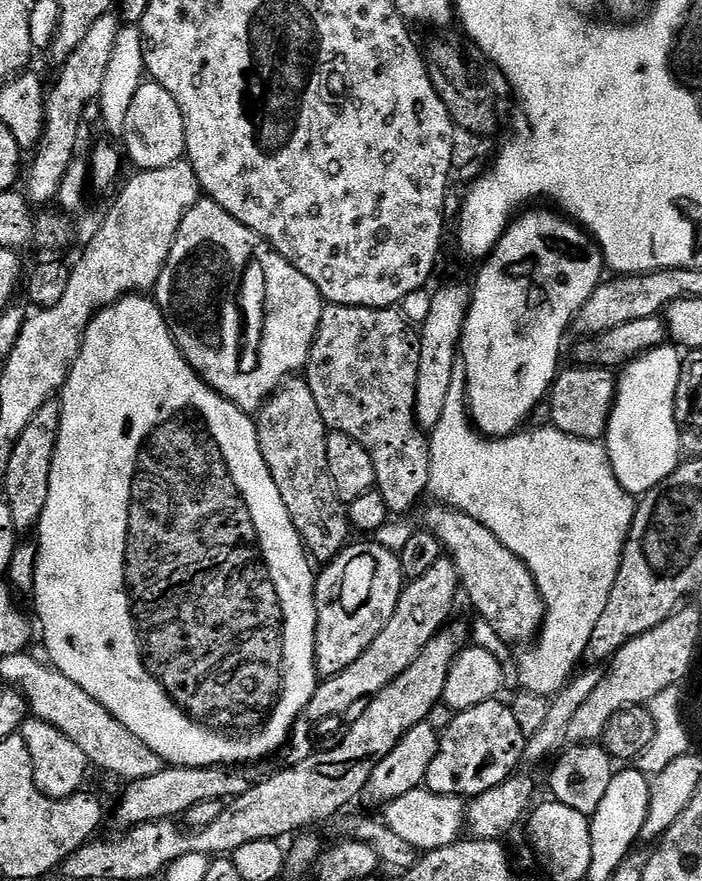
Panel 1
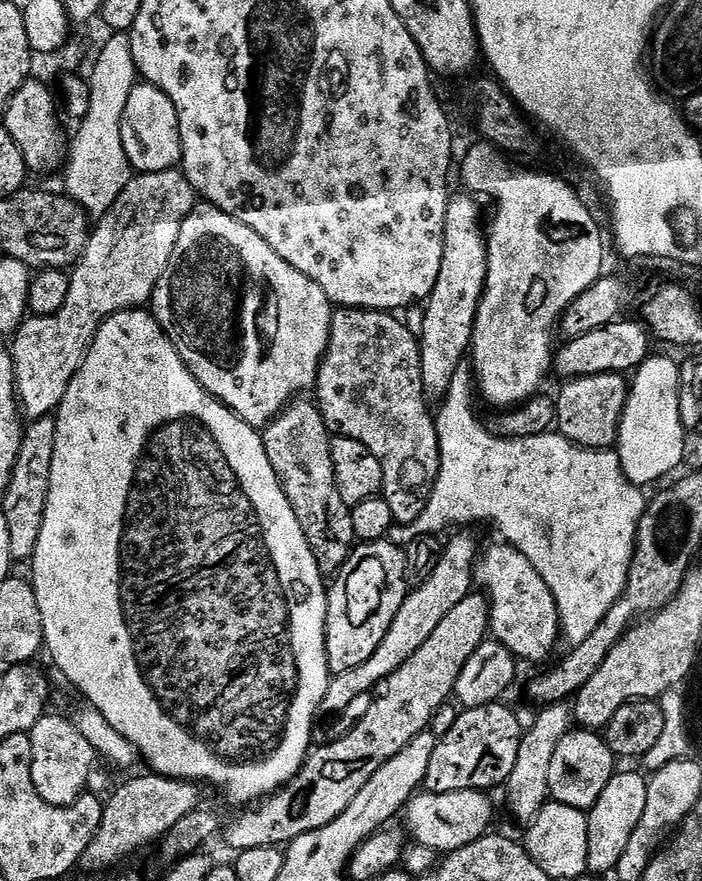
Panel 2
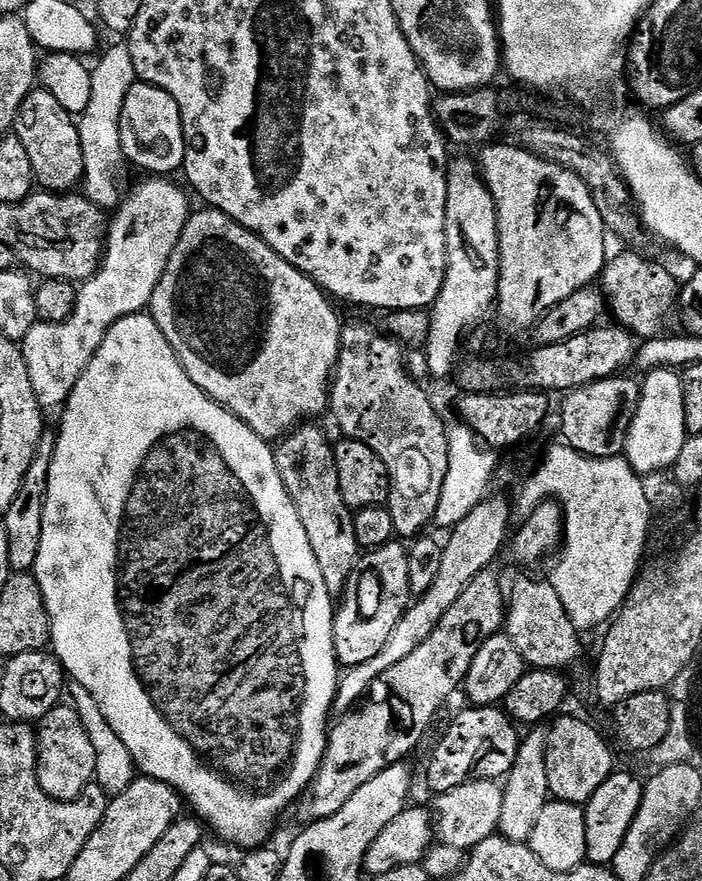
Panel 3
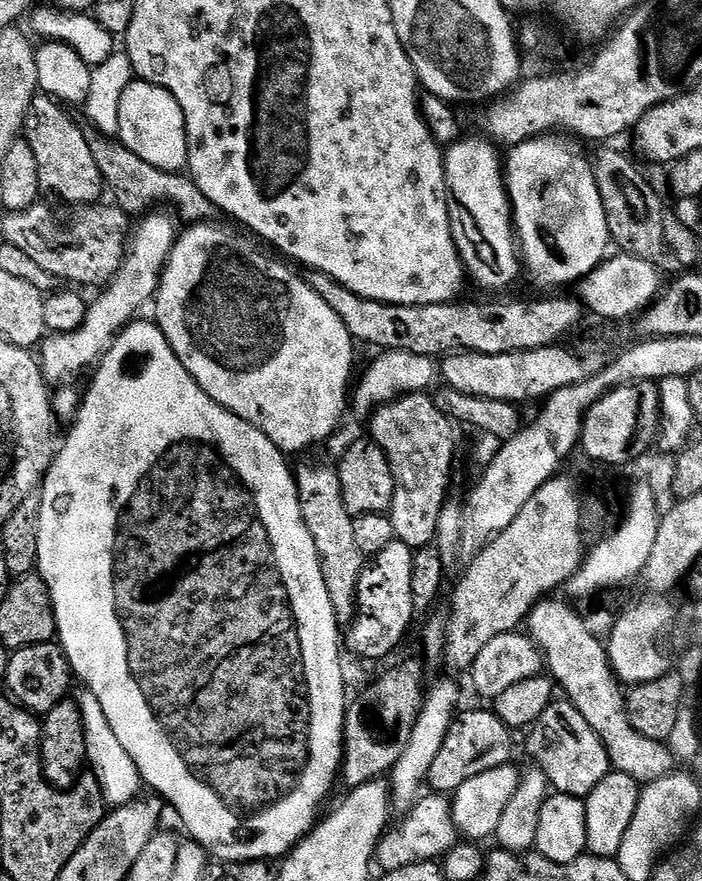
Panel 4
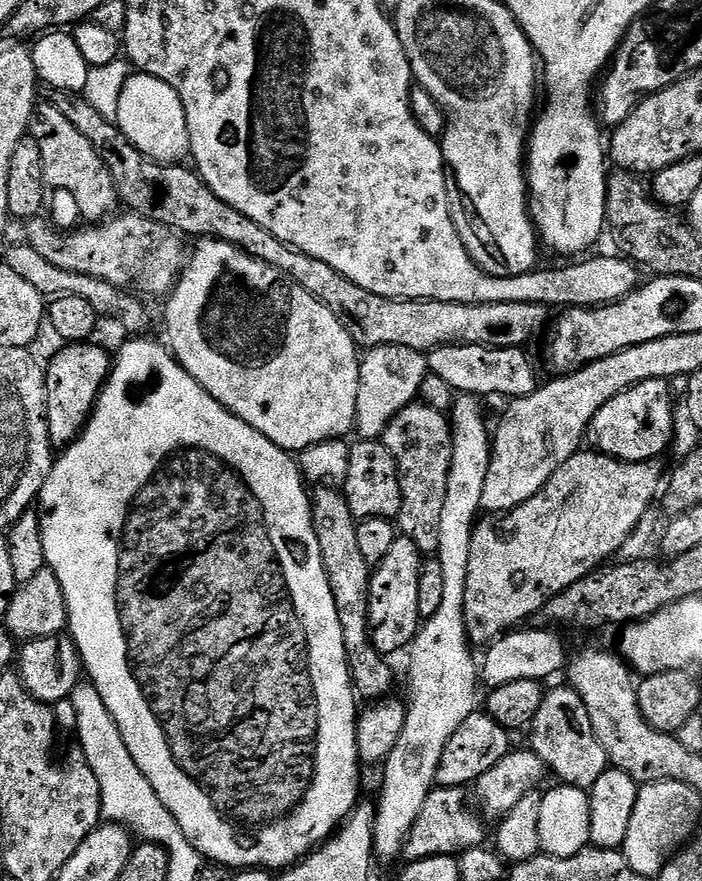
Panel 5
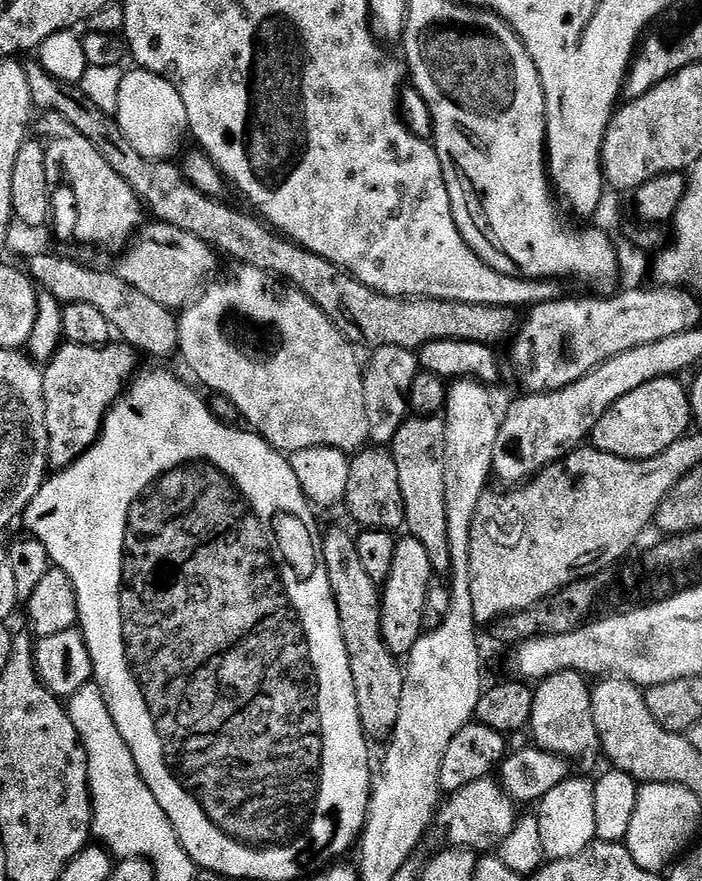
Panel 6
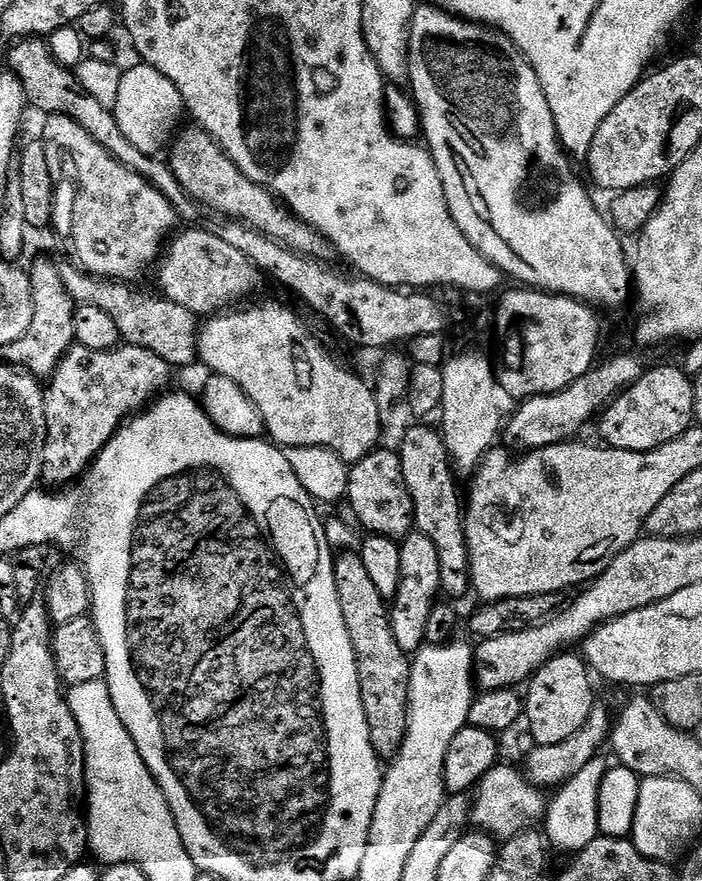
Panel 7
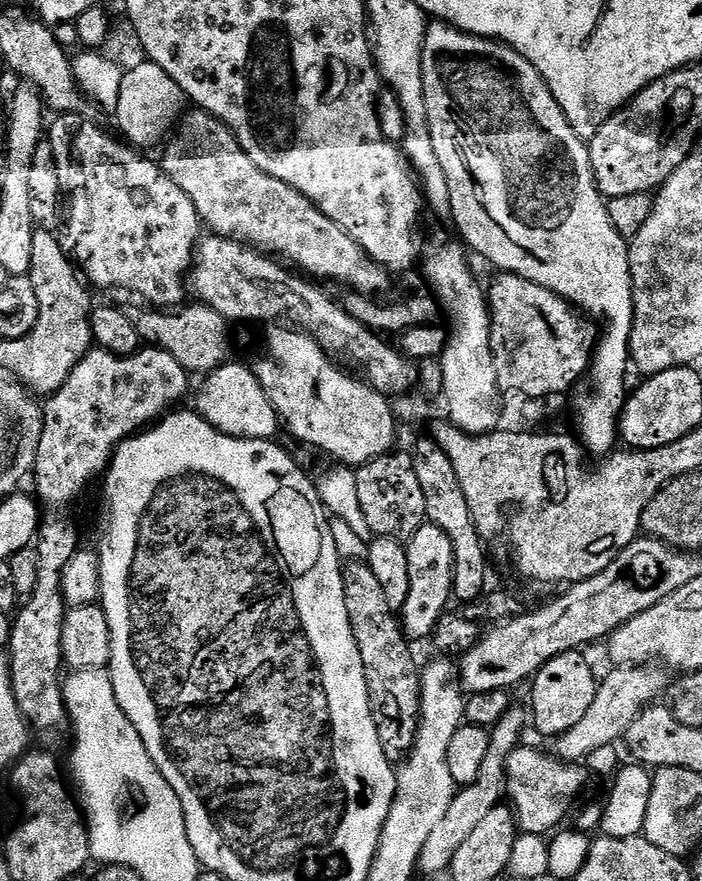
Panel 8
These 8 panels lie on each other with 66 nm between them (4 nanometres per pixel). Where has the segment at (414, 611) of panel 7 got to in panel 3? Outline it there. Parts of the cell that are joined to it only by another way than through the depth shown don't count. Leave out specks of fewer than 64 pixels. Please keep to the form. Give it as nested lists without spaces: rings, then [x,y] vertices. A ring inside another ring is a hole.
[[[389,542],[380,548],[365,551],[350,574],[344,595],[339,597],[332,617],[332,629],[336,663],[341,669],[362,666],[362,662],[370,662],[370,658],[376,657],[378,650],[390,642],[394,628],[413,599],[408,549],[403,543],[396,543],[400,542]]]

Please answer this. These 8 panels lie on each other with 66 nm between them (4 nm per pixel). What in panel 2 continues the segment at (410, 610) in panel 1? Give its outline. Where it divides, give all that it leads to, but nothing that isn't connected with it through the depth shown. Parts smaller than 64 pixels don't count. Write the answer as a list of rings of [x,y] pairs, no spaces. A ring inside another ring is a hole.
[[[456,536],[449,544],[445,543],[438,566],[434,566],[434,574],[430,574],[430,578],[426,578],[420,588],[409,591],[386,638],[382,638],[382,646],[378,646],[378,650],[374,650],[374,654],[370,654],[370,658],[366,658],[362,666],[341,676],[331,677],[328,692],[324,695],[323,707],[332,712],[346,711],[359,696],[366,695],[372,687],[373,691],[383,684],[390,674],[394,674],[394,670],[403,666],[406,658],[410,658],[410,654],[414,654],[414,650],[418,650],[418,646],[422,646],[422,642],[426,642],[426,638],[434,634],[438,622],[442,622],[442,618],[446,618],[446,614],[450,614],[450,610],[454,610],[454,606],[458,606],[458,602],[462,602],[462,598],[466,598],[473,591],[474,561],[477,556],[478,547],[476,548],[475,542],[468,536]]]

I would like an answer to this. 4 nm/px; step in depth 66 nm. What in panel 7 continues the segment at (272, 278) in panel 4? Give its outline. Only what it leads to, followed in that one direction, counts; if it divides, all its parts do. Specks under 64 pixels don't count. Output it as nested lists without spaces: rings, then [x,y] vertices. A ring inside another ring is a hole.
[[[276,300],[256,304],[253,308],[243,308],[213,315],[209,319],[212,321],[199,329],[199,363],[204,363],[209,373],[228,376],[241,387],[261,415],[265,433],[277,445],[284,448],[329,448],[348,466],[366,458],[366,454],[370,454],[381,443],[382,409],[376,401],[373,385],[355,376],[346,365],[339,364],[320,345],[319,338],[300,321],[294,309]]]

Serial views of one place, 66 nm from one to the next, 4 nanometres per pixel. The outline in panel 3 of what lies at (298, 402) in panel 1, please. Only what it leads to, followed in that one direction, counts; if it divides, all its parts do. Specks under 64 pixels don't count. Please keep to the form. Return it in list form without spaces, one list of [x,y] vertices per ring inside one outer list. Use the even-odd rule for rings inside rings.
[[[308,422],[303,426],[297,427],[275,445],[276,465],[282,474],[282,480],[286,486],[286,490],[290,494],[290,498],[296,503],[298,518],[302,518],[302,526],[306,526],[306,538],[310,538],[310,550],[314,550],[314,558],[318,558],[318,566],[322,570],[322,582],[326,582],[326,590],[333,598],[339,598],[344,595],[344,589],[348,587],[348,579],[356,568],[356,562],[362,555],[362,549],[358,542],[358,538],[354,534],[354,522],[352,521],[354,515],[353,509],[346,506],[346,502],[342,498],[342,486],[338,486],[338,466],[336,465],[336,450],[333,441],[328,441],[327,438],[324,437],[323,430],[315,428],[314,425],[315,423]]]

